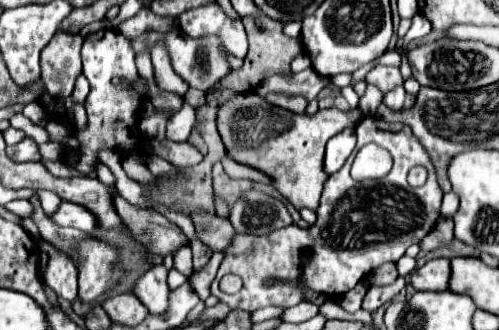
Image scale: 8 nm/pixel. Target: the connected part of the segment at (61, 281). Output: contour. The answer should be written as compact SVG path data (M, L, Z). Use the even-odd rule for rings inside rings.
M40 243L40 249L44 249L50 255L46 271L44 271L46 285L60 299L74 301L78 297L78 279L76 279L74 261L64 253L56 253L54 245L50 245L50 243Z

